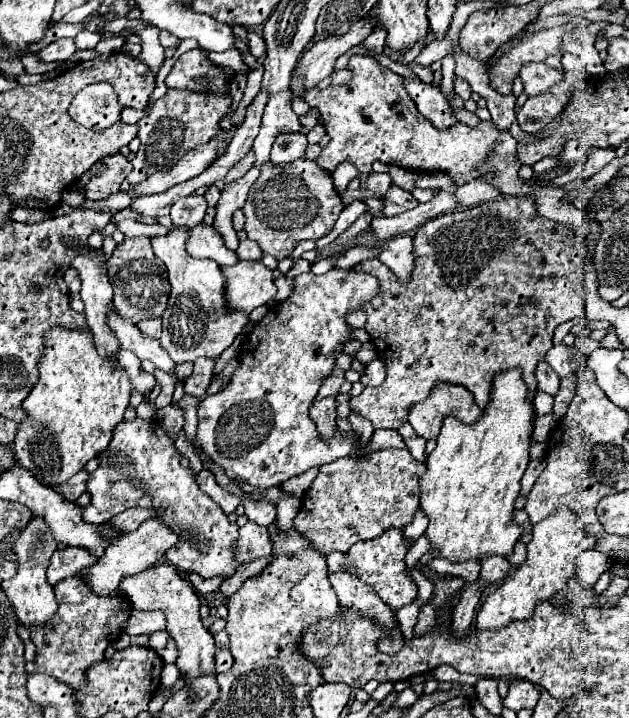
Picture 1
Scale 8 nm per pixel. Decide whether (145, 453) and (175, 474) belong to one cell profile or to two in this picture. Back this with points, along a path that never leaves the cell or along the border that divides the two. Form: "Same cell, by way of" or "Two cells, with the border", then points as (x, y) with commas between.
Same cell, by way of (157, 461), (173, 476)

